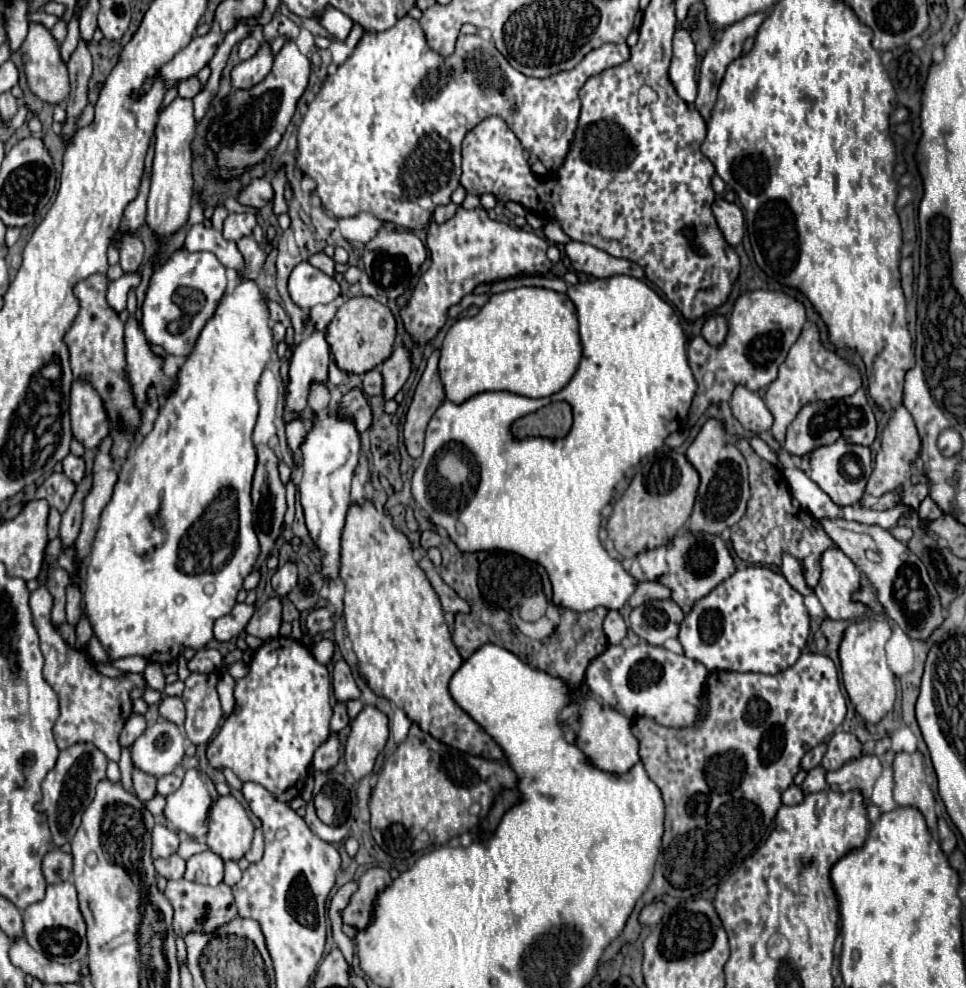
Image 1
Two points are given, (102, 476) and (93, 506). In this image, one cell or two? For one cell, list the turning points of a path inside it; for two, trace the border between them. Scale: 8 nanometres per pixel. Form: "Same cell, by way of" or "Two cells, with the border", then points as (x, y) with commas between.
Same cell, by way of (101, 492)

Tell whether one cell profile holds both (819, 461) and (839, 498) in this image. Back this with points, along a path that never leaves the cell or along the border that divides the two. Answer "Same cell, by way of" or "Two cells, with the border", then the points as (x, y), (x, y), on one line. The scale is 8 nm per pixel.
Same cell, by way of (830, 480), (832, 490)

